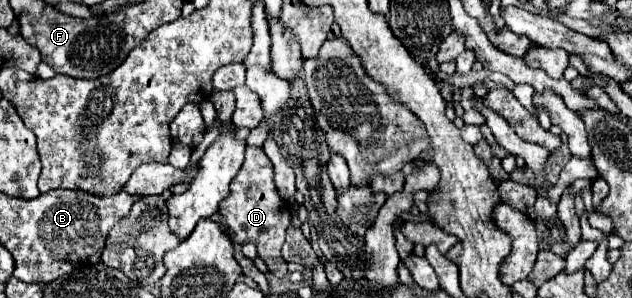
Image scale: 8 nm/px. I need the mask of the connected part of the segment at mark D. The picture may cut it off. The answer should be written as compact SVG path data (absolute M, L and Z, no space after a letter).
M245 148L245 162L237 176L231 180L231 194L219 204L219 214L235 234L235 242L255 242L267 268L279 278L287 274L287 262L281 256L281 246L285 242L285 230L291 224L291 210L289 204L277 194L273 184L273 164L263 148Z

